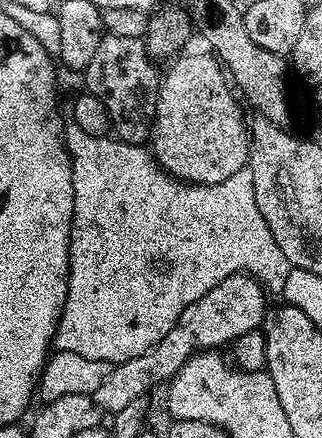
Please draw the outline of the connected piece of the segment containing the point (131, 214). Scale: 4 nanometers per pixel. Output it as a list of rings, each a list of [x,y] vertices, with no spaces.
[[[70,120],[64,122],[64,145],[72,155],[74,216],[72,217],[70,256],[68,257],[68,295],[64,311],[60,314],[60,323],[56,325],[54,339],[56,350],[78,352],[90,360],[102,360],[113,364],[134,360],[134,356],[142,356],[153,350],[168,335],[170,328],[174,328],[178,316],[182,316],[182,312],[186,312],[186,308],[190,308],[190,304],[194,304],[202,296],[206,296],[206,292],[210,292],[210,288],[222,284],[222,280],[226,280],[237,272],[247,271],[259,279],[269,291],[283,291],[286,278],[290,276],[294,267],[290,264],[290,260],[286,260],[286,256],[282,256],[282,248],[278,248],[266,220],[262,220],[262,212],[258,212],[258,200],[254,200],[254,176],[251,169],[245,168],[234,172],[234,176],[209,186],[189,184],[184,180],[177,181],[175,177],[169,176],[161,169],[147,145],[122,142],[115,136],[107,138],[89,136],[88,133],[82,132],[82,128],[78,128],[78,124],[74,124]]]

